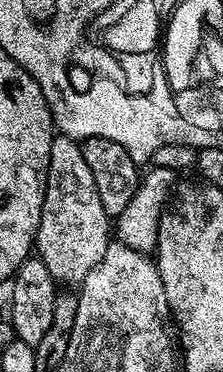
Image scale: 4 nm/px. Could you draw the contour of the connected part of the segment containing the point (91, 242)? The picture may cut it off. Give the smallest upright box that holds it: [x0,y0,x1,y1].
[35,135,110,287]

